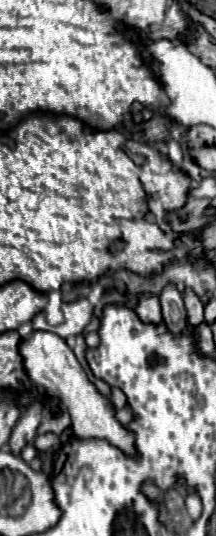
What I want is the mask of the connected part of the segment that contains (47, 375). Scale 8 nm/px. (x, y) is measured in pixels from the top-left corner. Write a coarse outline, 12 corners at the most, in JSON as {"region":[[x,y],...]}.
{"region":[[52,332],[24,338],[30,380],[72,418],[76,438],[102,438],[138,456],[68,344]]}

